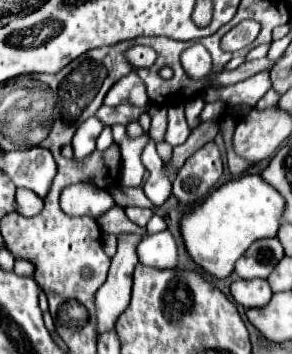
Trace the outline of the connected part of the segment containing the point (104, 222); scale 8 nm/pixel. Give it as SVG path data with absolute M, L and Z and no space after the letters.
M117 205L111 207L107 213L103 213L101 217L97 217L97 225L101 227L103 233L115 233L115 235L119 235L119 233L125 233L125 231L133 231L133 233L141 233L143 237L147 235L147 231L143 227L131 223L125 217L123 209L117 207Z

